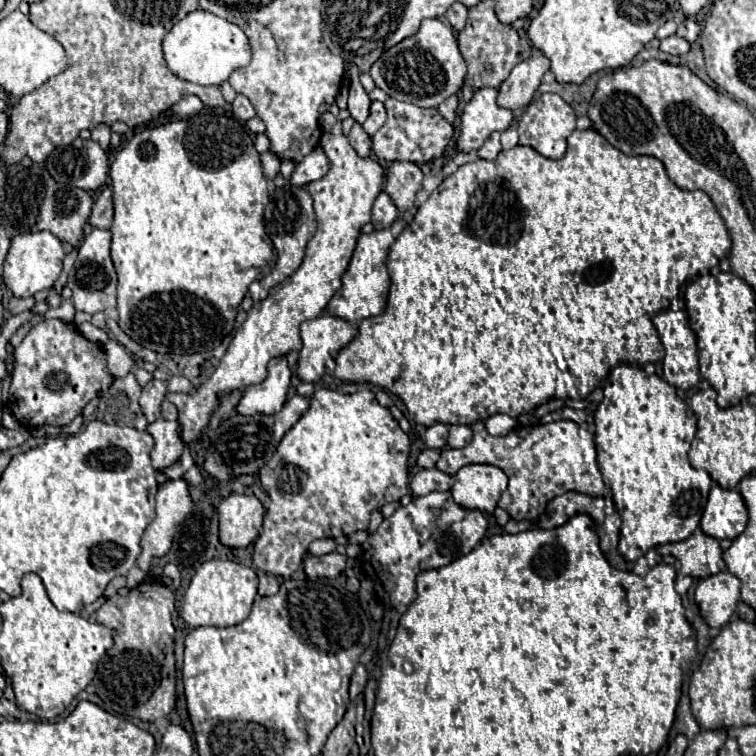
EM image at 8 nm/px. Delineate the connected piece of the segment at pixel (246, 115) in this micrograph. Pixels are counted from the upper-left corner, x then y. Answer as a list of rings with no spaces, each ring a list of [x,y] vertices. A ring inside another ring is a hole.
[[[238,94],[236,100],[232,102],[232,114],[234,114],[234,118],[238,118],[238,120],[242,120],[242,122],[250,120],[252,116],[256,116],[250,100],[248,100],[246,96],[242,96],[242,94]]]

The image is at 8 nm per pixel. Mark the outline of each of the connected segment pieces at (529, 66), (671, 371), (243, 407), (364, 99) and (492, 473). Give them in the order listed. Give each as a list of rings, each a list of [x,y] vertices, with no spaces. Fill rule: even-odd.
[[[542,54],[520,62],[510,72],[510,76],[500,84],[498,100],[496,100],[498,106],[508,108],[508,110],[526,108],[532,102],[532,98],[542,82],[542,76],[548,68],[550,68],[550,62]]]
[[[662,310],[654,316],[654,326],[664,344],[664,378],[668,384],[688,390],[700,382],[696,334],[684,310]]]
[[[286,356],[272,358],[268,362],[268,378],[262,384],[246,388],[236,410],[244,416],[280,412],[280,408],[286,402],[290,378],[292,378],[292,372],[286,362]]]
[[[354,64],[350,66],[350,78],[352,78],[352,84],[350,84],[350,96],[348,96],[348,112],[358,124],[364,124],[370,110],[370,98],[364,92],[362,84],[358,82],[358,70]]]
[[[470,464],[454,474],[450,494],[462,508],[474,508],[492,514],[500,494],[506,490],[506,474],[490,464]]]

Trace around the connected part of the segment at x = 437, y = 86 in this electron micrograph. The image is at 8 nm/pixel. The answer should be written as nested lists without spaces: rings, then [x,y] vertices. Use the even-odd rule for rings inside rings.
[[[424,20],[418,34],[402,40],[386,50],[370,68],[370,76],[378,88],[390,98],[410,102],[420,108],[436,108],[446,98],[454,96],[464,82],[466,64],[458,50],[458,42],[450,26],[440,20]]]

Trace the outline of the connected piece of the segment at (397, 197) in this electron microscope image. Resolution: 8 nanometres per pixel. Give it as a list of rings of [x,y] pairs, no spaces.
[[[392,162],[386,172],[384,190],[400,210],[408,212],[414,206],[416,192],[422,188],[422,170],[414,162]]]

